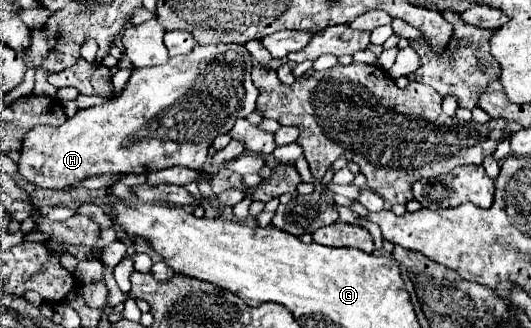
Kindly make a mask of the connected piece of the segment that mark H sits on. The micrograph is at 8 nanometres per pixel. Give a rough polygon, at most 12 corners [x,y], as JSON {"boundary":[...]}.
{"boundary":[[237,43],[195,45],[59,127],[19,171],[67,189],[103,173],[203,171],[255,111]]}

